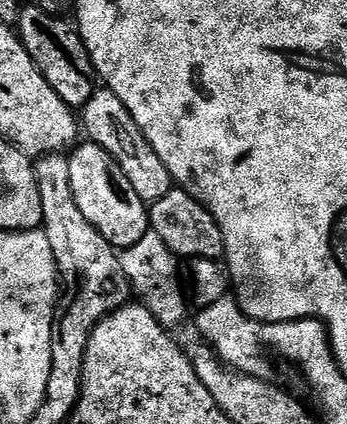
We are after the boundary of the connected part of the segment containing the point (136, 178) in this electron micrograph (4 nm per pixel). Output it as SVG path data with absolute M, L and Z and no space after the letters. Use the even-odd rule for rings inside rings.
M97 89L95 96L82 108L82 130L87 141L98 143L103 150L110 152L110 156L114 156L118 168L126 172L126 180L130 180L134 192L138 192L138 196L146 204L162 200L166 192L174 189L166 164L162 164L158 152L150 148L146 136L140 131L138 124L134 124L130 112L126 112L126 104L122 104L122 100L118 100L112 90Z

